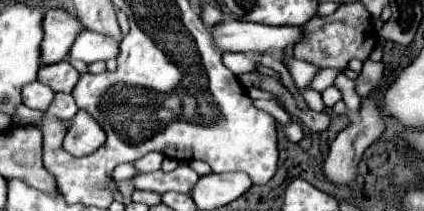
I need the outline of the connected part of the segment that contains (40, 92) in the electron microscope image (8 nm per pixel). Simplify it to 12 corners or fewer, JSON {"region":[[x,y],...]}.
{"region":[[27,83],[21,99],[27,107],[47,111],[53,91],[39,83]]}

